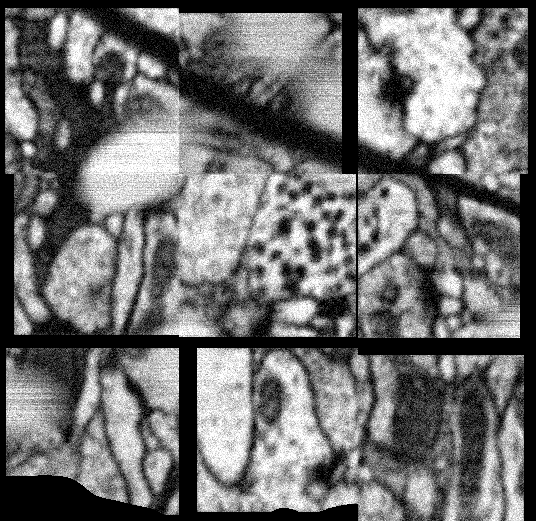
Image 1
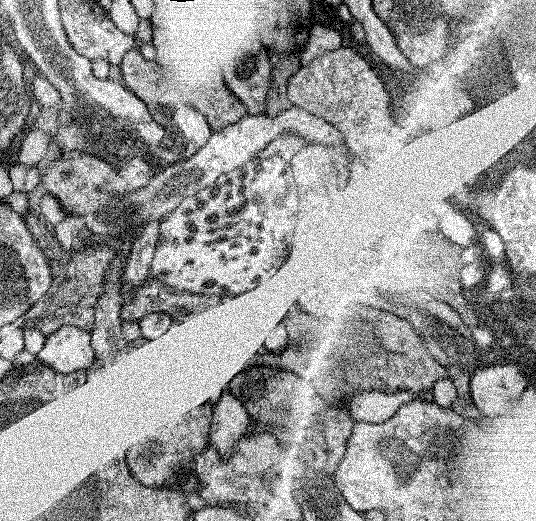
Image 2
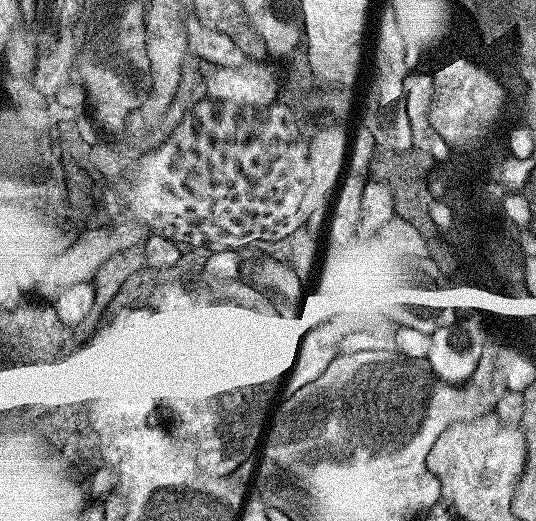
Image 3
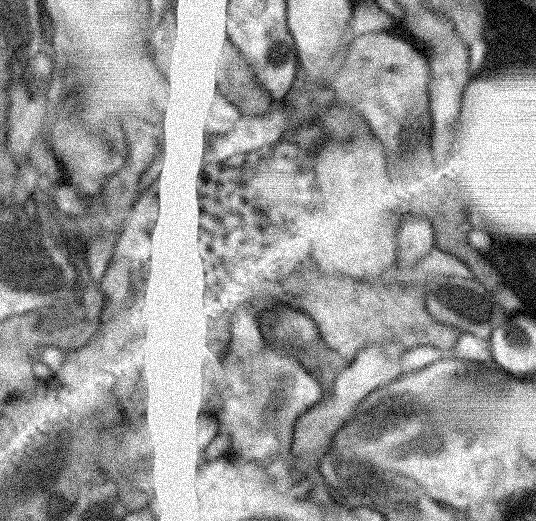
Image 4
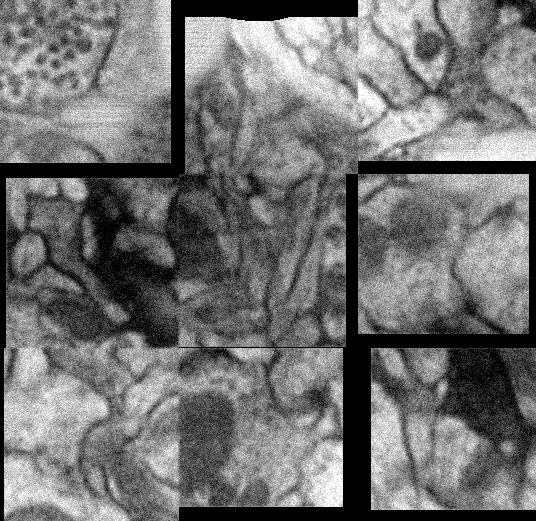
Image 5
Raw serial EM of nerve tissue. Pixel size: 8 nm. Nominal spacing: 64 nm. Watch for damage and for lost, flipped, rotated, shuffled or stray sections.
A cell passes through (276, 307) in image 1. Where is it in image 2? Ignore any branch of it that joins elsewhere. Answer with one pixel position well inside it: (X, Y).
(104, 215)

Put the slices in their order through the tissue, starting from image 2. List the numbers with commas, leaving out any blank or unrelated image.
2, 5, 4, 3, 1

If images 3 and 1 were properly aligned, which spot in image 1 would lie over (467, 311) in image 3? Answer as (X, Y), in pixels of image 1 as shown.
(101, 104)

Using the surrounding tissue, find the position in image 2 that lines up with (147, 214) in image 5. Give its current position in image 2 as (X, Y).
(530, 252)

